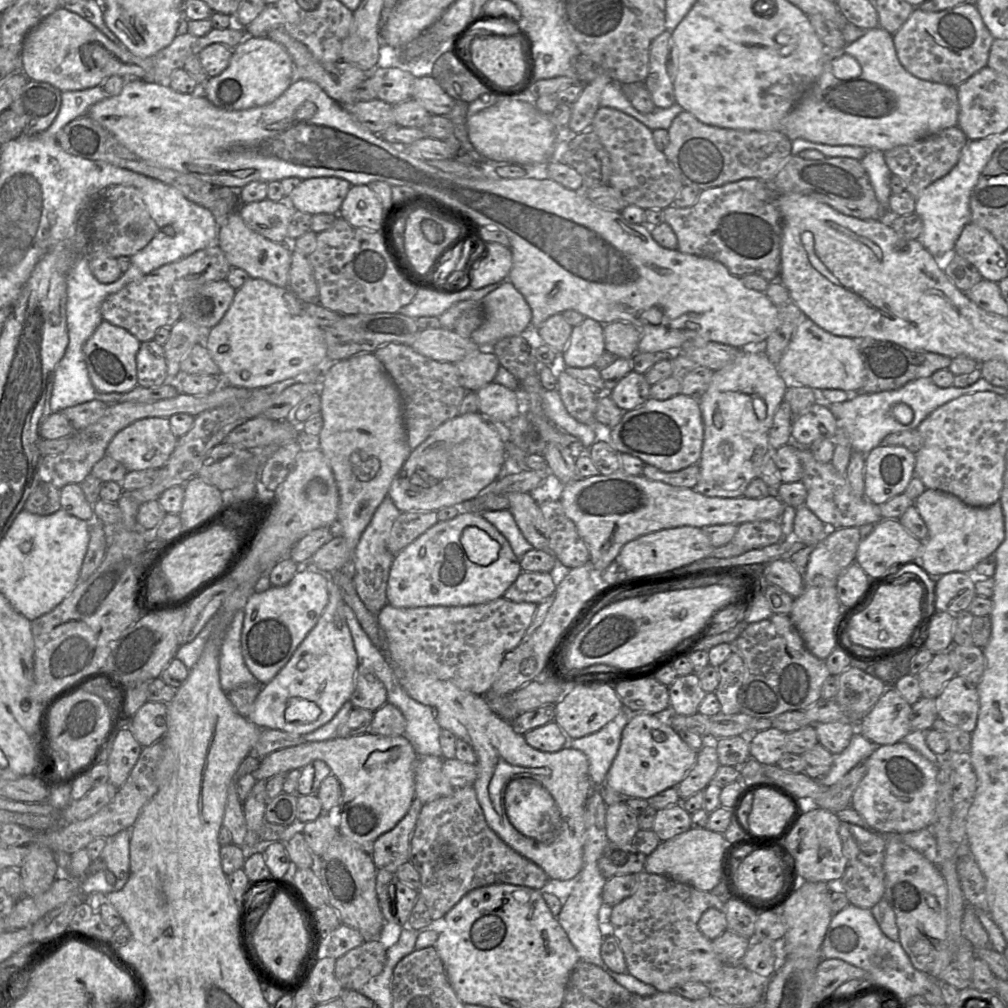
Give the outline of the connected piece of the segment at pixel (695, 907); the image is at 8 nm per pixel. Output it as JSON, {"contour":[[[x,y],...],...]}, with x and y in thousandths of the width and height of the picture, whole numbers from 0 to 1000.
{"contour":[[[639,863],[632,867],[630,885],[607,900],[606,918],[622,956],[622,964],[634,973],[650,979],[653,984],[667,984],[681,974],[703,975],[717,961],[717,955],[707,942],[706,933],[692,922],[692,914],[703,901],[713,899],[712,892],[703,884],[695,884],[686,878],[669,874],[661,869],[646,867]]]}

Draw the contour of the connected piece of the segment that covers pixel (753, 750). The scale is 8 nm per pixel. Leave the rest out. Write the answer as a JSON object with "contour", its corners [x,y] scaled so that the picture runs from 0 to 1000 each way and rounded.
{"contour":[[[767,721],[742,728],[744,751],[757,759],[771,758],[780,747],[780,728]]]}

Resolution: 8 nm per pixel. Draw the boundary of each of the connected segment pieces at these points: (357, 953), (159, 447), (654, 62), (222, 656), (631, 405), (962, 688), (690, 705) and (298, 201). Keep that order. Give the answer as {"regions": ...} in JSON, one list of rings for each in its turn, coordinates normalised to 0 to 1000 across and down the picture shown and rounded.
{"regions":[[[[376,933],[362,934],[333,951],[333,971],[341,982],[355,983],[379,964],[383,947],[384,941]]],[[[142,415],[128,421],[111,435],[105,444],[105,452],[120,459],[127,468],[158,465],[169,454],[176,438],[177,435],[172,430],[167,415]]],[[[659,31],[645,45],[644,71],[639,80],[651,107],[664,107],[671,102],[669,86],[662,70],[666,32]]],[[[242,605],[233,607],[221,633],[217,649],[217,677],[222,687],[240,680],[256,678],[245,663],[239,648],[238,630]]],[[[625,368],[605,389],[608,399],[618,408],[628,407],[645,395],[646,382],[640,372]]],[[[948,670],[937,681],[929,694],[934,713],[964,728],[971,707],[968,680]]],[[[688,667],[681,671],[672,671],[663,682],[665,705],[672,709],[688,709],[700,690],[694,681],[692,669]]],[[[317,176],[300,179],[287,194],[285,200],[308,213],[335,212],[349,184],[333,176]]]]}

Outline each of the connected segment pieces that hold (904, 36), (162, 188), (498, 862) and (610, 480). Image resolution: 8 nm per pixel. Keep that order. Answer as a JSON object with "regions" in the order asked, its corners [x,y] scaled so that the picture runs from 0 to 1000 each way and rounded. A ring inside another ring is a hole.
{"regions":[[[[964,2],[932,12],[919,12],[908,7],[901,20],[886,34],[891,60],[903,73],[945,86],[979,66],[985,40]]],[[[116,166],[128,172],[129,180],[124,185],[136,187],[155,221],[155,230],[150,239],[140,248],[129,254],[129,260],[144,273],[157,265],[177,259],[188,252],[215,241],[216,224],[211,212],[204,206],[187,198],[178,188],[159,179]]],[[[469,780],[451,782],[446,789],[420,799],[407,832],[406,855],[417,867],[416,889],[422,893],[430,914],[439,913],[468,883],[488,877],[507,877],[538,883],[546,873],[537,860],[510,844],[485,820]]],[[[613,466],[604,471],[589,471],[576,474],[559,481],[556,498],[560,508],[566,515],[581,539],[584,548],[584,559],[588,564],[597,567],[611,556],[617,543],[635,533],[655,526],[687,522],[696,524],[707,521],[727,520],[734,521],[739,518],[774,516],[779,500],[766,488],[757,494],[719,494],[702,493],[689,485],[670,483],[655,477],[645,476],[638,471],[628,472]]]]}

